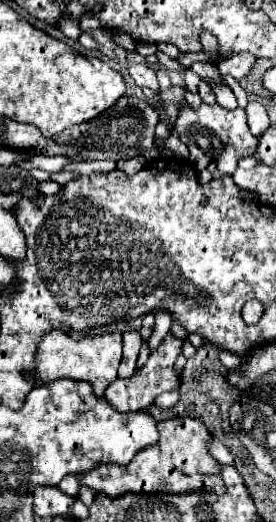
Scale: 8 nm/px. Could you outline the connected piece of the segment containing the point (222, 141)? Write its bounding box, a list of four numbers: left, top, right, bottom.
[174,102,254,174]

